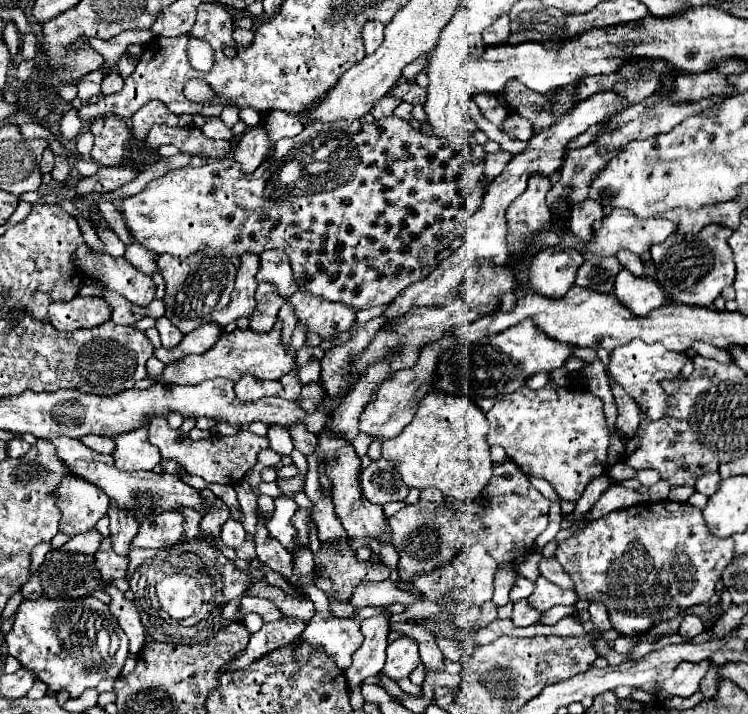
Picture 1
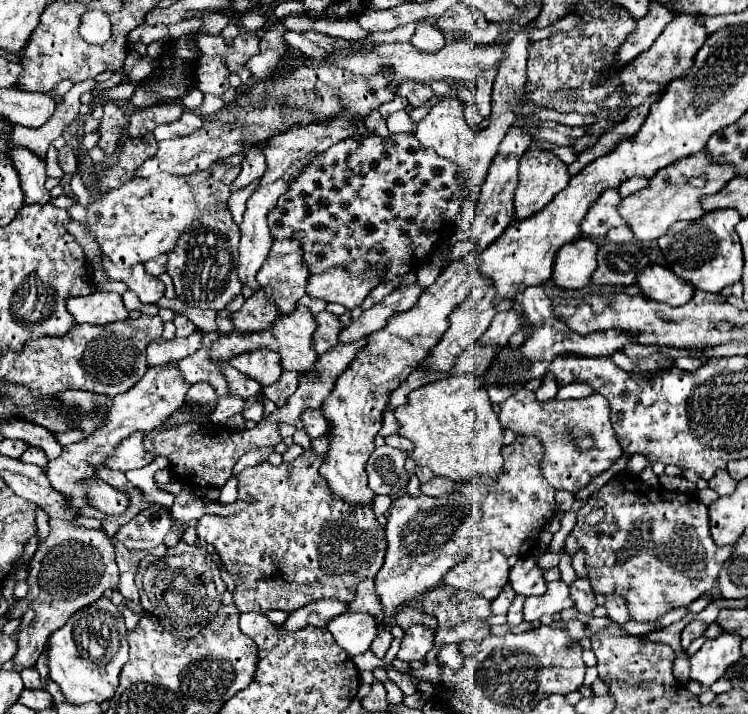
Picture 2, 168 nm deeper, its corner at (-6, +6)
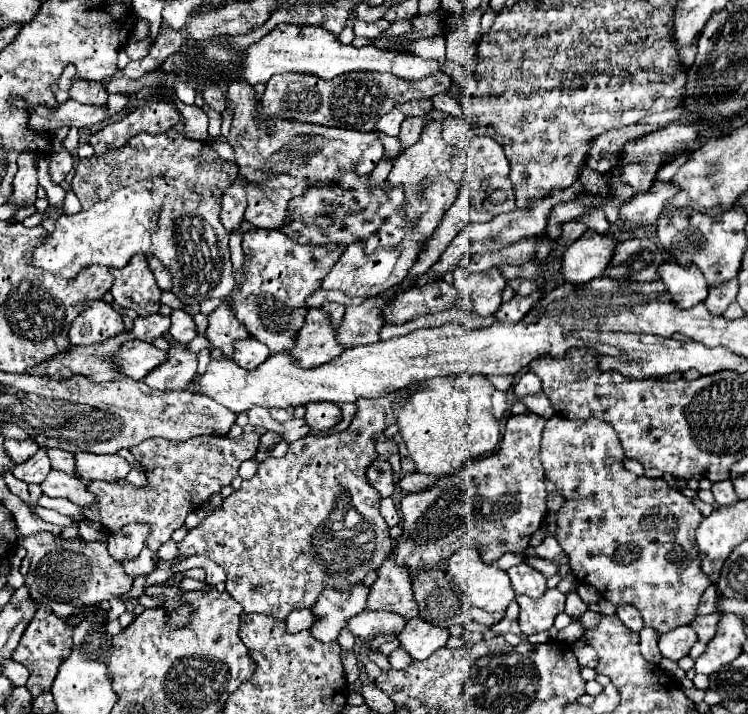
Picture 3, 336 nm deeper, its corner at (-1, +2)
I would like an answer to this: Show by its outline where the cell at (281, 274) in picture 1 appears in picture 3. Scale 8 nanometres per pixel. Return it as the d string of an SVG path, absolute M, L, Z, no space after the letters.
M250 229L250 231L246 231L242 235L242 247L244 247L244 255L246 255L246 247L248 247L248 255L244 257L242 269L234 273L236 287L230 293L228 301L232 303L232 309L234 309L236 317L238 317L238 321L242 321L246 325L246 329L250 331L250 335L254 339L268 345L268 349L272 353L288 351L294 345L296 331L304 323L306 297L310 293L314 293L316 289L320 289L322 277L326 277L326 273L338 261L344 247L342 245L326 245L326 247L316 249L312 245L298 245L298 243L294 243L292 239L288 239L284 233L280 233L276 229L274 231L270 231L270 229Z

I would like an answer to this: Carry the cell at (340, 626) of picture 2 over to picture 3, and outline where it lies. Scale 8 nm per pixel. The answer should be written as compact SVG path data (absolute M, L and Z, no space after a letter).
M362 611L356 617L350 617L346 623L346 629L356 639L372 639L376 635L398 635L406 625L406 619L402 619L396 613L388 611Z

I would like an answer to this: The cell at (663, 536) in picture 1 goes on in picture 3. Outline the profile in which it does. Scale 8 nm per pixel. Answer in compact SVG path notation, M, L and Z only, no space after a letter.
M554 415L546 421L546 427L544 427L544 433L542 433L542 465L546 469L546 477L550 481L554 481L554 485L558 487L558 493L566 499L566 505L558 511L558 543L562 545L564 553L568 555L570 559L570 567L576 575L576 579L580 583L588 583L588 585L594 585L600 595L604 599L608 599L610 603L614 605L620 605L620 603L628 603L632 607L636 607L644 619L644 625L648 627L654 627L656 631L660 633L668 633L680 625L688 625L694 617L696 617L696 609L698 609L698 603L700 603L700 597L702 593L706 591L706 587L712 585L710 577L706 573L702 573L700 569L700 551L698 551L698 545L696 545L696 529L702 521L702 513L694 507L694 503L684 497L680 491L668 487L668 483L664 479L648 479L648 477L638 477L630 471L626 471L622 467L622 461L624 461L624 455L622 455L622 445L618 441L618 435L614 433L614 429L610 425L606 425L606 421L598 421L598 419L590 419L590 421L572 421L572 419L566 419L562 415Z

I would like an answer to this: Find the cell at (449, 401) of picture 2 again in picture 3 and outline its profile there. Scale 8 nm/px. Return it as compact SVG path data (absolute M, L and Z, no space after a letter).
M460 375L458 379L452 377L434 377L426 381L426 389L416 389L410 393L404 405L396 407L400 435L410 451L410 459L416 463L416 469L426 475L444 477L458 473L468 459L492 453L500 441L500 423L492 415L490 397L494 393L492 383L482 375Z

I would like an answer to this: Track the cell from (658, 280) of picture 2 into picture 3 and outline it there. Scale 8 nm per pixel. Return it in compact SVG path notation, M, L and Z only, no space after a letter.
M674 261L658 267L658 279L664 283L670 301L680 309L690 309L708 295L702 273L698 273L698 269L676 265Z

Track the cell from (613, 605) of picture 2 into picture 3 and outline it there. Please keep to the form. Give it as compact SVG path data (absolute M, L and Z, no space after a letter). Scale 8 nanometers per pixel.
M618 605L616 615L618 615L620 621L622 621L628 629L632 629L632 631L640 631L640 629L644 627L644 621L642 621L638 609L634 609L632 605Z

